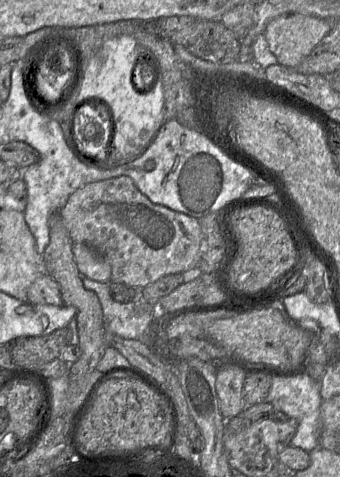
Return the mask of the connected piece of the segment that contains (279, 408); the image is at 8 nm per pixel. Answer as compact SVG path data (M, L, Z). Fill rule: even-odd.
M307 373L294 377L272 377L271 387L265 402L271 403L276 412L283 412L298 422L290 446L311 452L320 447L321 437L321 380L315 380Z

